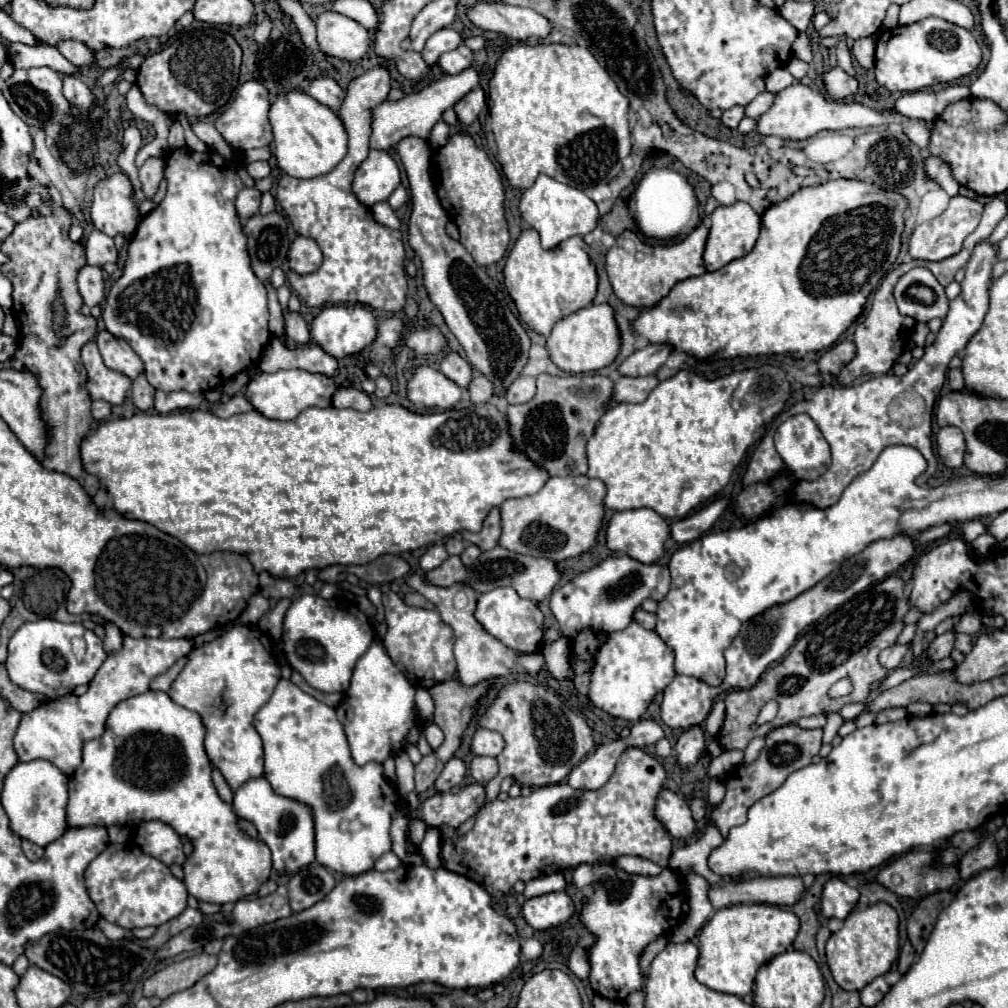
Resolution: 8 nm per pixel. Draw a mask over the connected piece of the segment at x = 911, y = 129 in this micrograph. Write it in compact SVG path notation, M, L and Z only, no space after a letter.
M792 84L784 88L782 92L776 94L774 104L770 106L768 112L764 112L758 120L758 134L762 136L780 136L780 138L790 138L790 140L804 140L810 138L822 130L844 130L844 128L868 128L868 126L880 126L880 124L900 124L904 134L914 142L916 146L926 146L928 144L928 130L922 130L922 120L906 118L894 110L872 110L862 104L850 102L850 104L840 104L840 102L830 102L826 100L820 92L810 90L804 84Z

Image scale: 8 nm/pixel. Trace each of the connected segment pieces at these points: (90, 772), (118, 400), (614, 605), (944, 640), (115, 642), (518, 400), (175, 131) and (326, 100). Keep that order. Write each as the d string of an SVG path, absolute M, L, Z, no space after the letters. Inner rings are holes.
M148 690L144 694L122 700L108 714L104 734L96 740L84 742L84 762L68 778L70 800L66 824L68 828L110 828L116 824L126 824L126 816L170 824L178 834L186 834L194 846L194 852L184 862L184 884L188 894L202 902L226 904L256 894L260 884L270 878L272 860L270 848L266 848L266 844L260 840L248 838L238 828L238 818L230 804L218 796L212 784L212 764L204 750L204 736L206 728L200 716L174 704L166 692Z
M86 342L82 348L82 362L88 370L88 392L92 400L104 400L112 406L120 406L130 388L130 378L106 368L98 352L96 342Z
M612 556L602 560L592 570L578 574L566 586L554 590L550 608L560 624L562 634L572 640L586 626L602 630L606 634L626 628L632 622L632 614L642 604L642 600L652 598L654 602L660 602L666 598L668 590L670 590L668 566L638 564L638 560L630 560L630 556Z
M948 630L946 634L936 636L934 642L926 648L926 660L930 660L930 662L938 662L938 660L950 656L952 646L954 646L954 632Z
M106 622L106 624L104 624L104 632L106 632L106 636L104 636L102 642L104 642L106 654L118 652L118 650L122 648L122 638L124 638L124 634L120 632L120 628L114 626L112 622Z
M518 376L518 380L514 380L514 384L508 388L506 400L508 404L524 404L534 398L534 392L536 380L532 376Z
M174 122L172 128L170 128L170 136L168 136L168 146L174 150L174 148L182 148L186 142L184 142L184 128L180 126L180 122Z
M320 76L320 78L314 78L310 82L310 88L308 88L308 94L314 96L320 104L336 110L338 104L342 104L342 96L344 96L344 90L338 86L338 82L330 76Z

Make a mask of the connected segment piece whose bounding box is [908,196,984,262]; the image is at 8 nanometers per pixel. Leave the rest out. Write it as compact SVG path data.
M954 196L948 204L948 208L944 210L944 214L940 214L938 218L918 224L912 238L910 238L910 246L908 246L908 254L912 258L918 260L930 260L930 262L940 262L946 260L954 254L958 254L962 250L962 242L964 238L978 226L980 216L982 216L984 204L978 200L968 200L962 196Z

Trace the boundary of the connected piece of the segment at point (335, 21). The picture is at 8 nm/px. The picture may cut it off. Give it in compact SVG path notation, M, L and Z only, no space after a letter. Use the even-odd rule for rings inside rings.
M324 10L318 18L314 18L314 24L318 34L318 46L330 58L356 62L370 48L368 30L348 16Z

